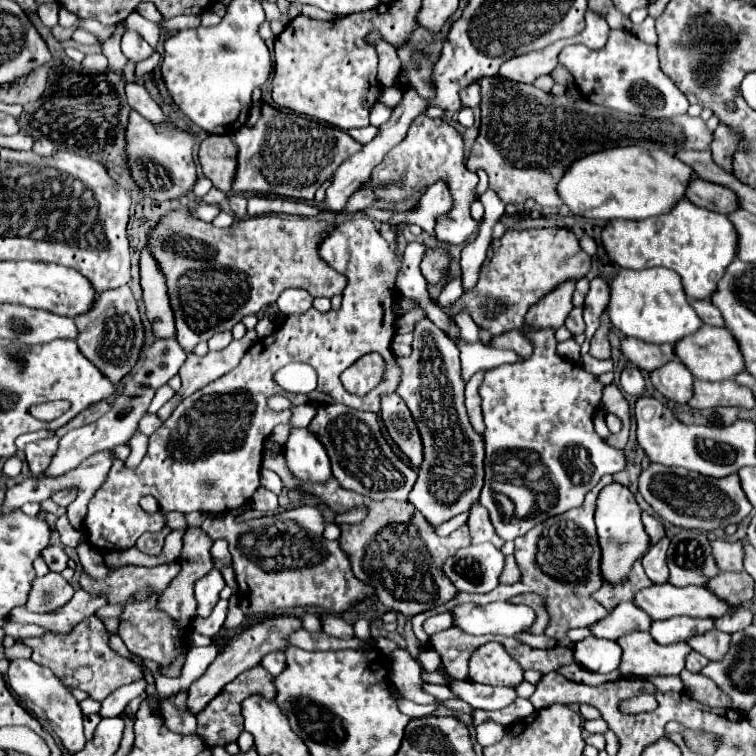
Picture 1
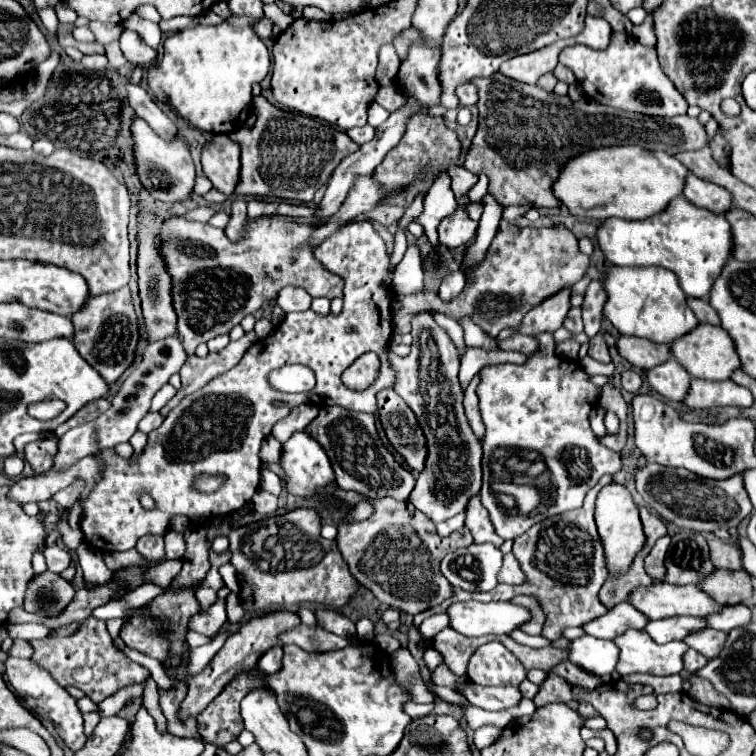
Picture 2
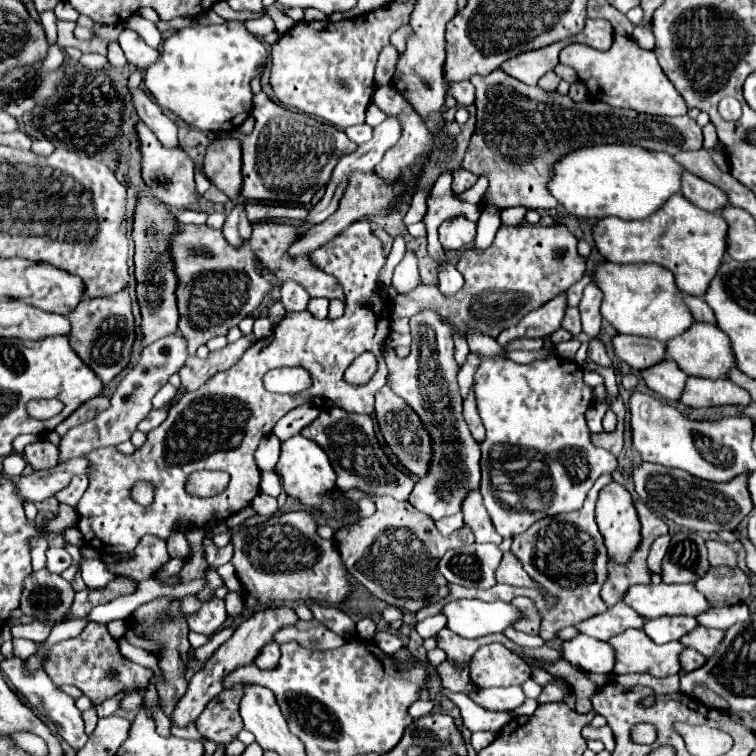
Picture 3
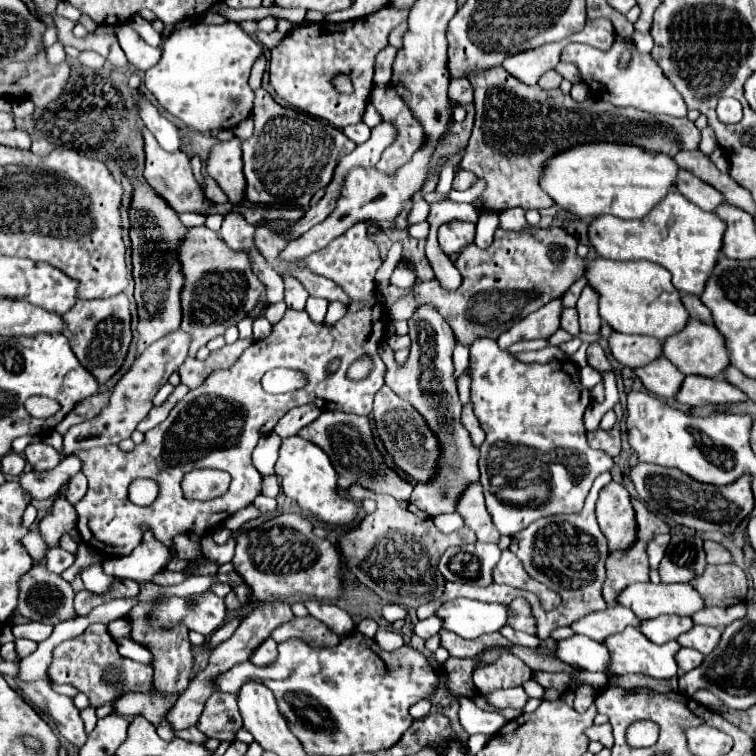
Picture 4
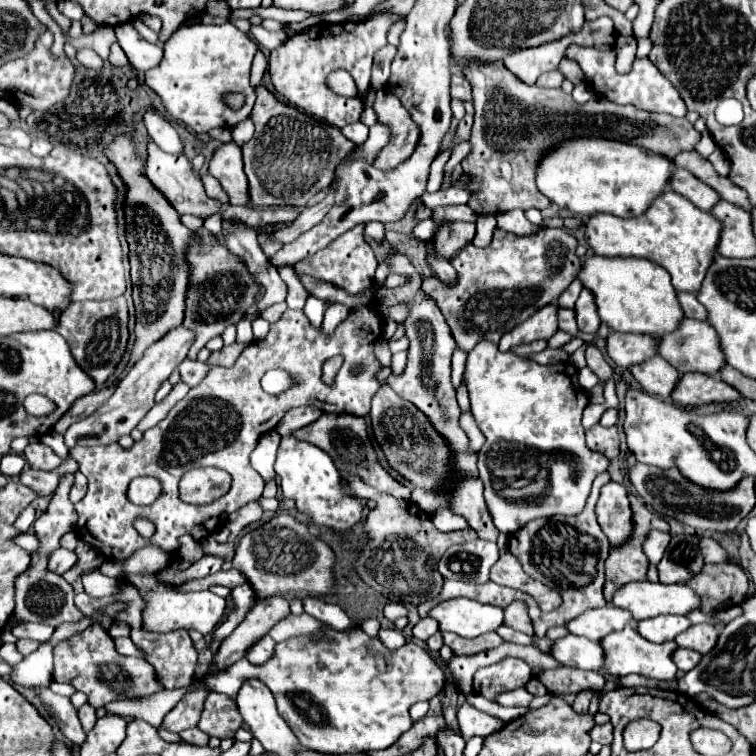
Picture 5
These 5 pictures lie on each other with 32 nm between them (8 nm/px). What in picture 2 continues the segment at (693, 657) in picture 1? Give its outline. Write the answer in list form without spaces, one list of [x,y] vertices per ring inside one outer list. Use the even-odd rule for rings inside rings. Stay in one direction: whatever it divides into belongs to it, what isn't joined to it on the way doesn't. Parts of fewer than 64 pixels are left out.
[[[688,650],[688,652],[686,652],[686,660],[684,660],[684,668],[686,668],[688,672],[698,672],[706,662],[708,662],[708,660],[706,660],[702,654],[698,654],[698,652],[694,652],[694,650]]]

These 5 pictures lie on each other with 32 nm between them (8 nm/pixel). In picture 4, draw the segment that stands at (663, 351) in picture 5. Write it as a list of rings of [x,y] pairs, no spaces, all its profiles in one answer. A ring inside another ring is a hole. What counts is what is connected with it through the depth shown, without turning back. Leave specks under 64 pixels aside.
[[[690,320],[690,324],[678,332],[676,336],[670,336],[670,340],[664,342],[664,356],[678,366],[680,372],[684,374],[698,374],[706,378],[716,378],[730,366],[730,356],[726,350],[726,340],[718,332],[714,324]]]

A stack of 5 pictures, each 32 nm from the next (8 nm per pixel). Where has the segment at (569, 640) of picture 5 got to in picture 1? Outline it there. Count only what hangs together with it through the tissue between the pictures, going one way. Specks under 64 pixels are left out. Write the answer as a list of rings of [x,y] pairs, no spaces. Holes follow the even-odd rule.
[[[586,638],[574,644],[574,660],[592,672],[608,674],[620,666],[622,648],[614,640]]]

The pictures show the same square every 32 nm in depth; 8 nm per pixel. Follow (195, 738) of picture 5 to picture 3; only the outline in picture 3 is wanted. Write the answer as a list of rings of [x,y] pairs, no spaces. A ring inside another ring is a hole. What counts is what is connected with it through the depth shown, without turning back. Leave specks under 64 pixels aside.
[[[172,722],[170,732],[172,732],[174,736],[178,736],[178,738],[194,738],[194,740],[204,740],[204,738],[202,738],[202,734],[196,730],[196,724],[194,724],[194,722],[192,722],[192,724],[188,724],[188,726],[184,726],[184,728],[178,728],[178,726]]]

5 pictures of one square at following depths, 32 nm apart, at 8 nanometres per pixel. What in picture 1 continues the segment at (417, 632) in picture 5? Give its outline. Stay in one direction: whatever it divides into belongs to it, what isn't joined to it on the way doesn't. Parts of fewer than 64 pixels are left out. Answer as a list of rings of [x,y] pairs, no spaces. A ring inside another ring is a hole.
[[[444,612],[444,614],[430,616],[424,622],[426,634],[434,634],[434,632],[440,632],[440,630],[446,630],[446,628],[452,628],[452,626],[454,626],[454,614],[452,612]]]

